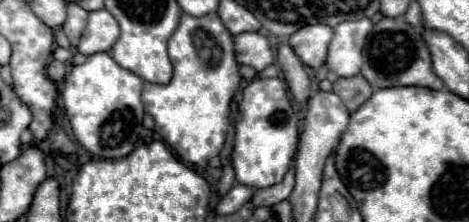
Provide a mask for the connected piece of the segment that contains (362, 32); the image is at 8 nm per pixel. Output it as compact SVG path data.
M370 19L344 21L334 29L334 39L328 49L326 65L338 77L354 77L360 73L362 65L362 47L366 35L372 29Z

